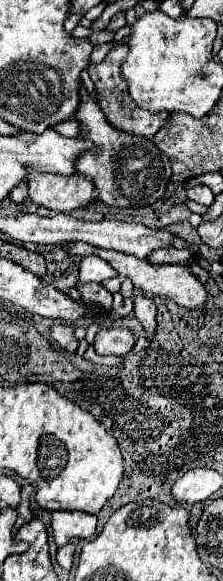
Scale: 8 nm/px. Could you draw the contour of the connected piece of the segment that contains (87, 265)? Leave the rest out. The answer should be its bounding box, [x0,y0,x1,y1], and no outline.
[80,255,118,283]

